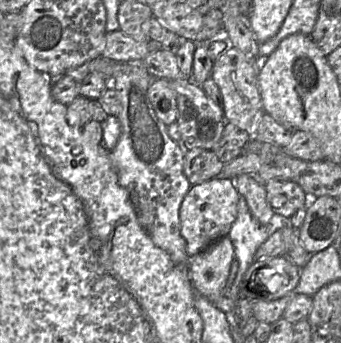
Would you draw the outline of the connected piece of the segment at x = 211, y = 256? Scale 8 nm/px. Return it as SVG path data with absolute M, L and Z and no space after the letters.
M227 236L190 257L188 271L195 292L214 303L226 285L233 259L234 248Z

